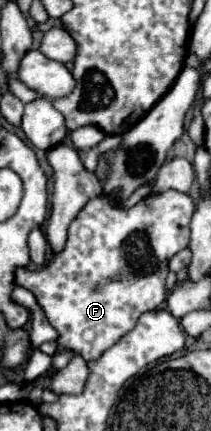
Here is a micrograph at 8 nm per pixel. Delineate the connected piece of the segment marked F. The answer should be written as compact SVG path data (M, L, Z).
M166 191L166 195L150 195L136 203L132 209L120 209L116 203L100 195L92 199L74 219L68 229L68 243L62 253L50 255L42 269L28 271L20 267L16 271L16 283L32 291L42 305L46 319L56 329L56 345L62 351L72 351L84 361L98 359L106 349L124 337L138 317L146 311L158 309L166 299L166 275L172 255L188 247L190 241L190 217L194 213L194 201L180 191Z

